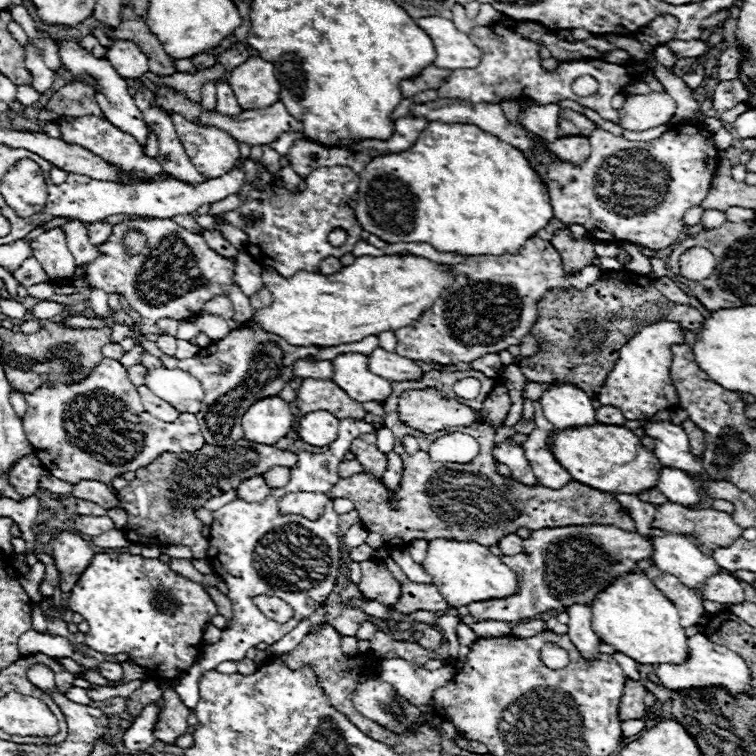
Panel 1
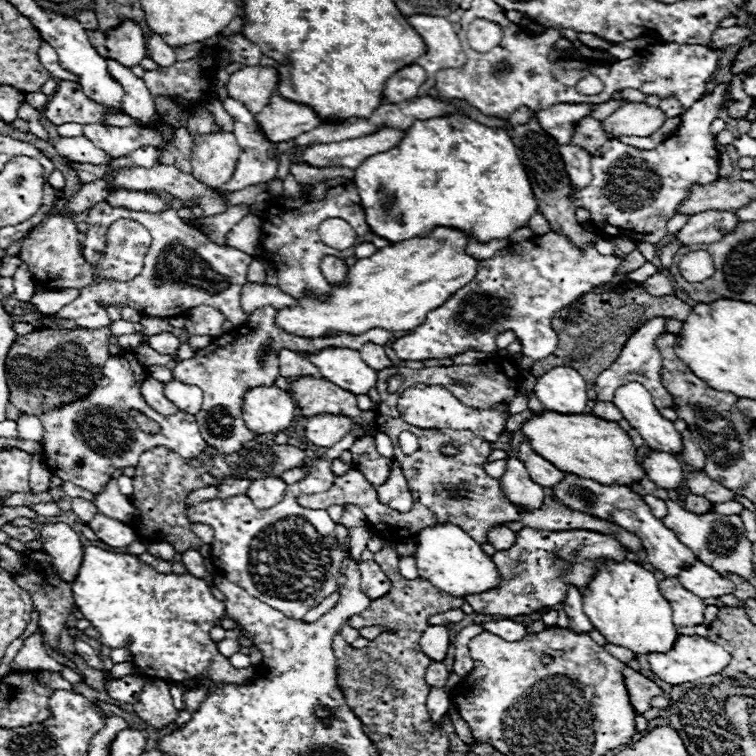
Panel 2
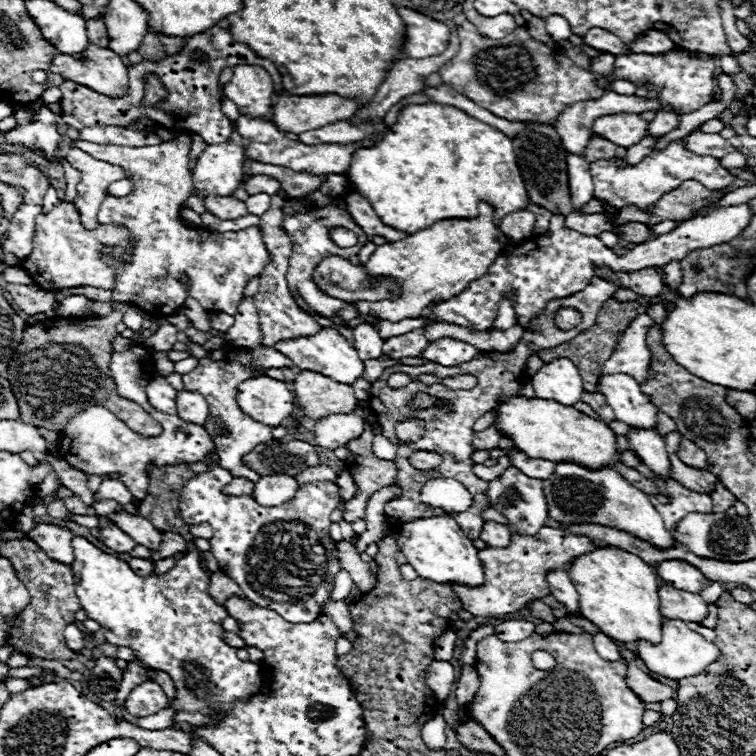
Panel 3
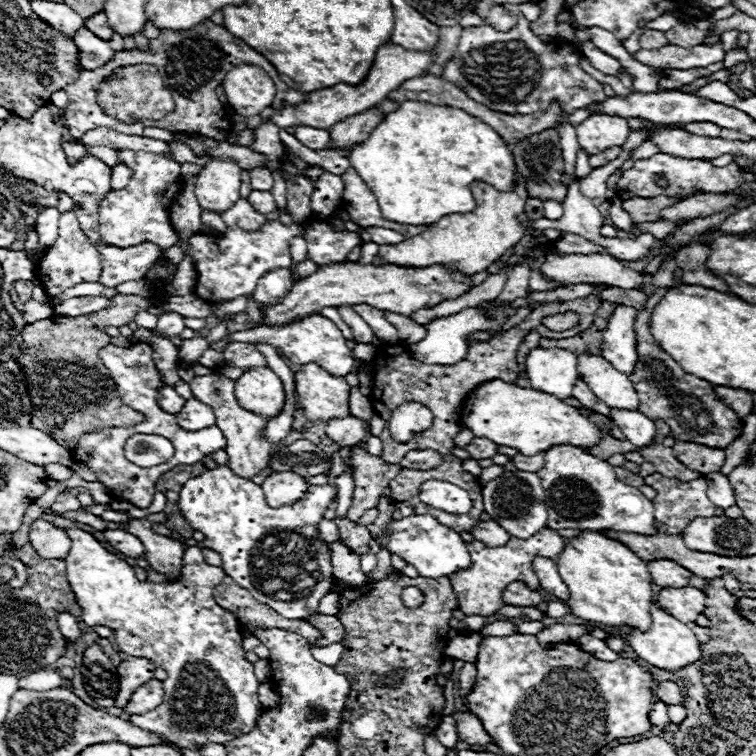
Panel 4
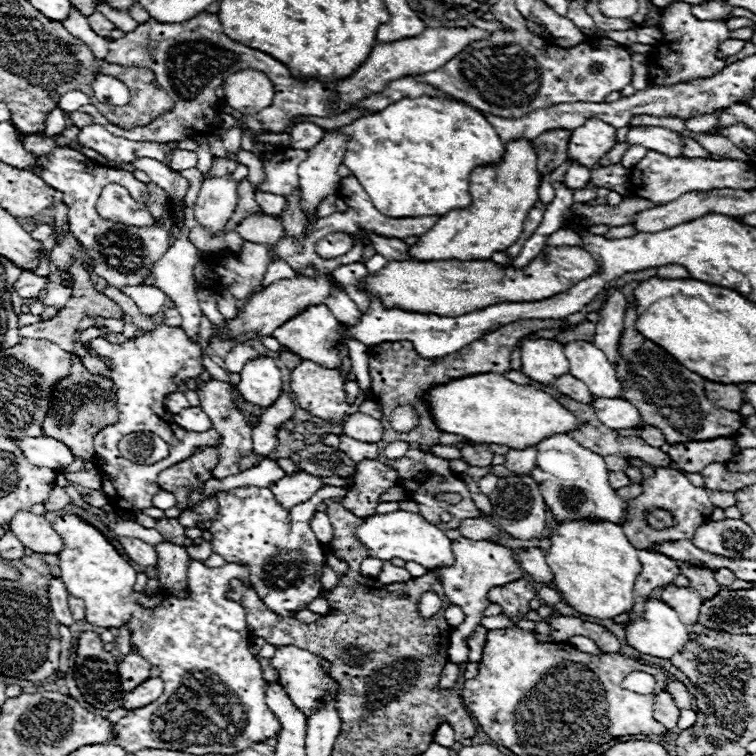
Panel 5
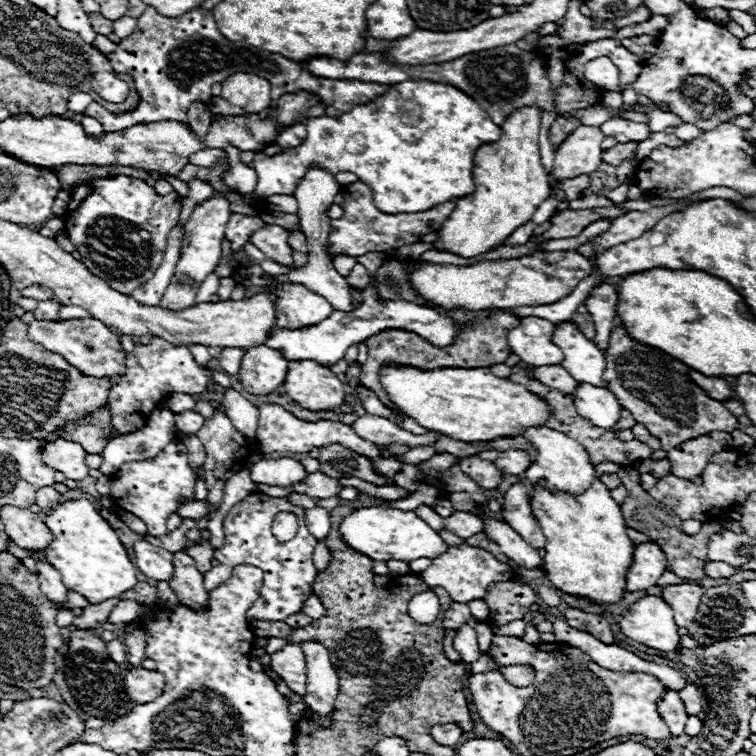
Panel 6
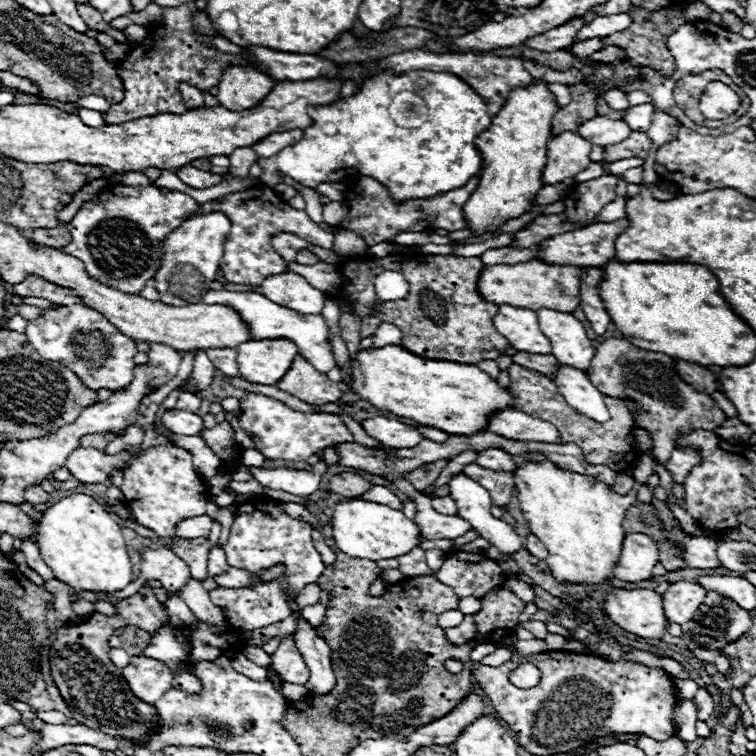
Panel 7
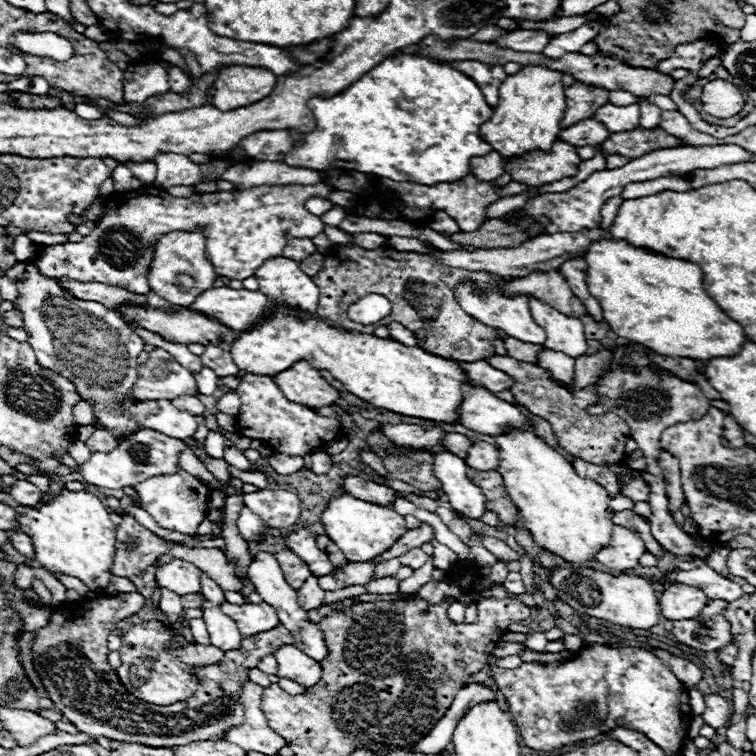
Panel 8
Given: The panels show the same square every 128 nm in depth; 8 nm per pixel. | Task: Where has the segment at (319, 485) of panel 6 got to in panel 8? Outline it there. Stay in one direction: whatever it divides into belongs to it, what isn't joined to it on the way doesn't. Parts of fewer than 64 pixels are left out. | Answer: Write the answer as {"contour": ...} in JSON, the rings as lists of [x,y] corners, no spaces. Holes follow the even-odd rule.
{"contour":[[[348,476],[342,488],[354,498],[360,498],[364,502],[380,502],[382,506],[394,506],[394,500],[398,498],[398,492],[394,492],[392,488],[380,486],[372,480],[362,480],[358,476]]]}

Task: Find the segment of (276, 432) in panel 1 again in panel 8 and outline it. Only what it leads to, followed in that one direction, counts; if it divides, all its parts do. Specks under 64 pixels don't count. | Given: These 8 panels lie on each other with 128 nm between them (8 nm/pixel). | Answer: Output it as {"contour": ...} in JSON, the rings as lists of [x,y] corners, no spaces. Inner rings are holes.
{"contour":[[[278,304],[270,318],[240,332],[236,342],[232,342],[232,360],[240,370],[252,374],[272,376],[288,370],[288,366],[300,362],[300,358],[312,362],[316,370],[328,370],[350,394],[356,394],[376,408],[436,422],[458,422],[456,408],[462,402],[460,384],[470,382],[452,360],[428,354],[422,348],[404,346],[390,338],[334,328],[322,318],[304,314],[288,304]]]}

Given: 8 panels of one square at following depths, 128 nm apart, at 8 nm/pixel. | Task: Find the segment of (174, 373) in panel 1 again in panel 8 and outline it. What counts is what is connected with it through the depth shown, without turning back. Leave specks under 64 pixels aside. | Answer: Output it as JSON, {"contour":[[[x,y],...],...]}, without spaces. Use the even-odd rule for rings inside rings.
{"contour":[[[36,258],[24,264],[24,280],[16,282],[20,298],[14,300],[14,308],[24,312],[24,330],[30,336],[28,342],[34,348],[40,366],[72,380],[78,394],[96,406],[94,418],[114,438],[144,428],[180,440],[192,436],[198,428],[198,420],[188,412],[176,410],[170,400],[136,402],[126,398],[126,394],[132,394],[138,380],[136,358],[144,350],[144,342],[130,330],[124,318],[98,302],[72,298],[58,278],[38,272]]]}

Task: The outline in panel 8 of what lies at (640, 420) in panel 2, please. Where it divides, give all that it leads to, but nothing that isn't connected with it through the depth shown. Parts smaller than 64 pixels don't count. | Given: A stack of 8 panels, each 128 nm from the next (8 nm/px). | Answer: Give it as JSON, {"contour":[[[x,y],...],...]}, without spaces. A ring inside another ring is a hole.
{"contour":[[[530,298],[530,310],[534,322],[544,328],[546,332],[546,348],[560,350],[572,358],[578,358],[586,352],[586,336],[584,326],[578,318],[570,318],[556,308],[548,306],[538,298]]]}

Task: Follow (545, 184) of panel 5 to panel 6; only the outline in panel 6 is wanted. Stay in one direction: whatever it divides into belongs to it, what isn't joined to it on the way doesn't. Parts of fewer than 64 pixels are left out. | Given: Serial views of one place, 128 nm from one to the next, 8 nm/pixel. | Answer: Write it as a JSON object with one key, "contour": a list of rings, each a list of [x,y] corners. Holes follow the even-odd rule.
{"contour":[[[542,124],[542,128],[540,128],[540,154],[542,154],[542,164],[544,164],[546,172],[550,174],[552,162],[554,162],[554,150],[548,140],[548,130],[550,130],[550,124]]]}

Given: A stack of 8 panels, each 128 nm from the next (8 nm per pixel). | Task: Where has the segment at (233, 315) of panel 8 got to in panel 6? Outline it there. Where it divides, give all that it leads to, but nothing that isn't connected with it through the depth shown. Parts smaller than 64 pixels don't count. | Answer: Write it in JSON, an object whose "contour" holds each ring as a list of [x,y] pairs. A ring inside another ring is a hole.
{"contour":[[[372,284],[368,288],[362,290],[364,296],[364,304],[354,310],[354,312],[340,312],[334,310],[324,322],[318,322],[318,326],[306,326],[304,330],[280,330],[280,328],[272,328],[268,338],[266,338],[266,346],[270,348],[282,348],[284,356],[288,360],[300,360],[300,358],[312,358],[312,362],[320,362],[320,366],[328,366],[332,368],[338,360],[344,358],[348,346],[352,344],[360,344],[366,338],[370,338],[372,334],[378,334],[380,330],[386,328],[402,328],[402,330],[410,330],[420,334],[422,338],[430,340],[436,346],[450,346],[456,338],[456,328],[452,324],[450,318],[444,318],[440,314],[436,314],[430,308],[424,306],[416,306],[410,302],[382,302],[376,300],[374,296],[374,288]]]}

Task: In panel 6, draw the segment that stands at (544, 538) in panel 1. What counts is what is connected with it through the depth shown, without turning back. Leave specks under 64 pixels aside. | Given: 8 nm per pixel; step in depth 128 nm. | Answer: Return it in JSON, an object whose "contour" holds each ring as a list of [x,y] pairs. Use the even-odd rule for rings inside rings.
{"contour":[[[462,544],[462,546],[450,546],[440,558],[436,558],[424,572],[418,574],[420,578],[424,578],[424,582],[428,582],[430,586],[442,586],[444,590],[448,590],[450,598],[454,602],[470,602],[470,600],[480,600],[486,594],[488,584],[492,582],[504,582],[504,580],[512,580],[514,576],[510,576],[510,566],[498,562],[490,552],[470,546],[470,544]],[[470,618],[462,628],[458,628],[458,634],[454,638],[454,648],[458,650],[458,654],[462,656],[464,662],[474,662],[482,654],[478,648],[478,642],[476,642],[474,626],[476,626],[476,620]]]}

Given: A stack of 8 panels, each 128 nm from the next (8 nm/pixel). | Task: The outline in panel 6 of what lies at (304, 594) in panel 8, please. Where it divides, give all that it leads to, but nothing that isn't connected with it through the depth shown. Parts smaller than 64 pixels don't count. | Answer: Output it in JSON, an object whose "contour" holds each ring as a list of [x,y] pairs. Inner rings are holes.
{"contour":[[[310,594],[306,600],[304,600],[304,614],[308,614],[310,618],[322,618],[326,612],[326,608],[322,606],[320,598],[316,594]]]}

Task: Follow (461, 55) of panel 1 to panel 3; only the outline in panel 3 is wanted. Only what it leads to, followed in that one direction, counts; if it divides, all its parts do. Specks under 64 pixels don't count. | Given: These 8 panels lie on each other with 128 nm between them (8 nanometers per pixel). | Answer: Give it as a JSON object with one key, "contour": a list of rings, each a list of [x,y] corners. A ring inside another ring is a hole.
{"contour":[[[398,6],[398,14],[406,26],[406,38],[404,38],[406,56],[422,59],[438,56],[442,54],[442,50],[446,50],[450,42],[450,32],[444,22],[432,20],[404,6]]]}

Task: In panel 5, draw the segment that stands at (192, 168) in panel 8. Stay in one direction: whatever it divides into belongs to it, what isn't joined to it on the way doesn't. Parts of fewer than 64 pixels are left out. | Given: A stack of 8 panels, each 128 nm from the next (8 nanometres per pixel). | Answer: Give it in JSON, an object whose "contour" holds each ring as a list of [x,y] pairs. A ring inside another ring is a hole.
{"contour":[[[182,222],[180,224],[180,230],[178,230],[178,236],[176,236],[176,242],[168,248],[168,252],[156,262],[156,266],[152,268],[152,278],[154,282],[170,296],[170,300],[178,306],[180,314],[182,314],[182,330],[188,334],[188,338],[192,338],[192,342],[200,344],[198,340],[198,326],[200,326],[200,318],[202,318],[202,312],[200,312],[200,306],[198,306],[198,296],[196,296],[196,284],[194,284],[194,278],[192,278],[192,268],[200,262],[200,250],[192,244],[190,240],[190,230],[188,226]]]}

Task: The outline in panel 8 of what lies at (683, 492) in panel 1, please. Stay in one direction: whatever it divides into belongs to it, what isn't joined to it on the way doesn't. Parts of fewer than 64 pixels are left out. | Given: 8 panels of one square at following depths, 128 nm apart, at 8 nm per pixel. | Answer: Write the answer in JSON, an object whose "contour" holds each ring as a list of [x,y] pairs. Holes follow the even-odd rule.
{"contour":[[[542,346],[538,352],[538,364],[552,374],[554,380],[570,382],[574,372],[574,358],[568,358],[568,354],[560,354],[556,350],[548,350]]]}

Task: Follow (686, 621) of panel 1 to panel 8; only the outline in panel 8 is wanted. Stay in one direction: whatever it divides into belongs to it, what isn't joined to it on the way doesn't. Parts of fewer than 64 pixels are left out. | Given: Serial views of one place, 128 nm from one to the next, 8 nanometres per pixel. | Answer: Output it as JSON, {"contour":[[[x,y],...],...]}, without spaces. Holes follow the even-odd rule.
{"contour":[[[672,584],[660,598],[660,614],[668,620],[692,620],[706,606],[708,596],[694,586]]]}

